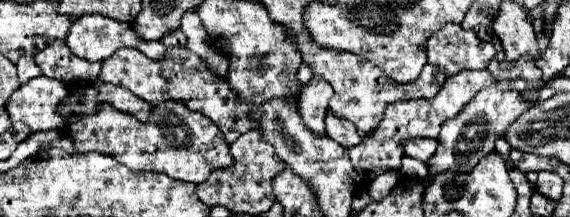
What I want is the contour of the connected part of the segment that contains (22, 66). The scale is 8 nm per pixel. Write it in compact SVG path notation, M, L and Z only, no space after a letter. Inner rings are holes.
M27 55L27 57L23 57L23 59L17 61L17 73L19 73L19 81L21 81L21 83L27 83L29 79L41 75L41 71L39 71L39 67L37 67L37 63L33 61L31 55Z

